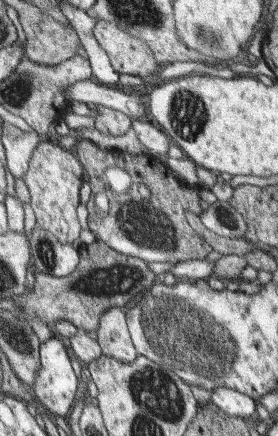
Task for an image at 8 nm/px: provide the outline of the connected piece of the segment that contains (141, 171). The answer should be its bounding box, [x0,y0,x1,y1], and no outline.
[87,151,213,263]

